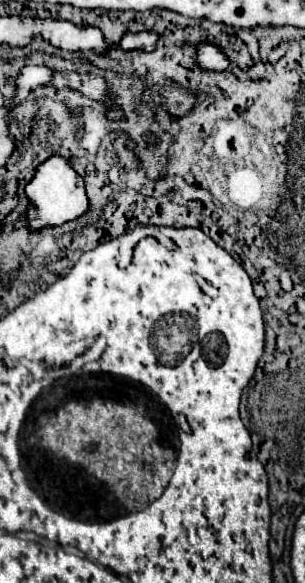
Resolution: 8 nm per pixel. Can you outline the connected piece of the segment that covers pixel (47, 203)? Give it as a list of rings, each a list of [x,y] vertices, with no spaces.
[[[51,158],[45,164],[41,164],[35,172],[35,178],[29,182],[25,192],[31,200],[27,218],[29,218],[29,226],[33,230],[39,230],[39,228],[45,228],[45,226],[59,226],[67,220],[79,218],[81,214],[85,214],[89,210],[83,180],[69,166],[69,162],[65,162],[63,158]]]

